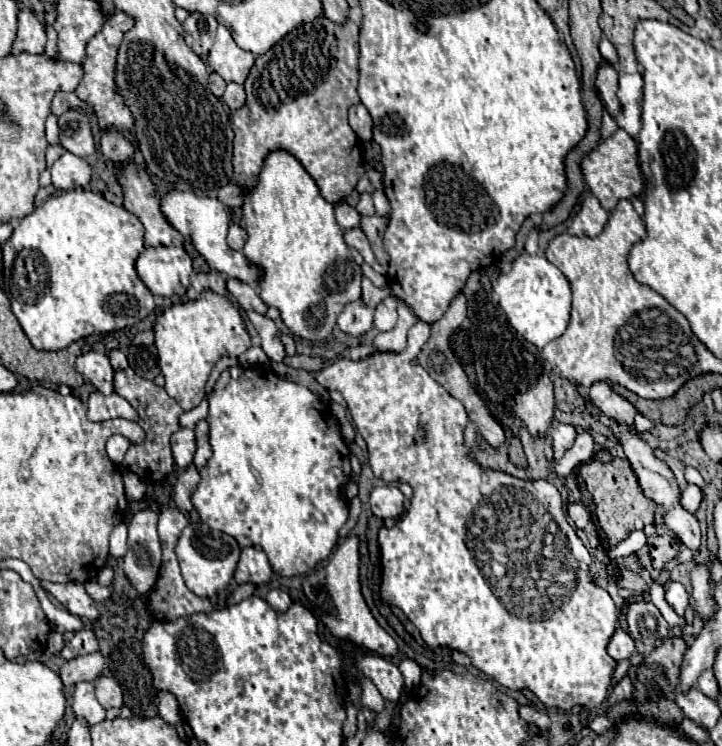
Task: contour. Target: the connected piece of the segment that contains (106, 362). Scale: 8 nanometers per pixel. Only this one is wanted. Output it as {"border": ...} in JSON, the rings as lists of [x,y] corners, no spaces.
{"border":[[[88,351],[76,359],[76,371],[84,375],[86,381],[90,381],[102,395],[114,393],[112,377],[114,369],[110,365],[110,359],[106,353]]]}

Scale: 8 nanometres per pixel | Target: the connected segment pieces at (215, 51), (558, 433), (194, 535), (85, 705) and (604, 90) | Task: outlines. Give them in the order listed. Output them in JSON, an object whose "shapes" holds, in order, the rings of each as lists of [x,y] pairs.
{"shapes":[[[[218,25],[214,47],[208,53],[208,65],[212,71],[216,71],[224,81],[244,85],[254,59],[256,57],[250,51],[244,51],[234,43],[230,31],[224,25]]],[[[554,423],[554,427],[550,429],[550,435],[552,435],[554,459],[560,459],[566,453],[566,449],[574,443],[576,429],[572,425],[566,425],[566,423]]],[[[190,523],[178,539],[176,555],[186,587],[198,597],[212,597],[230,583],[240,557],[240,547],[236,539],[222,531],[212,531],[206,523]]],[[[80,681],[76,685],[72,709],[76,717],[84,717],[90,725],[96,725],[98,721],[106,719],[106,709],[96,701],[94,685],[90,681]]],[[[608,63],[600,65],[598,77],[596,77],[596,89],[606,111],[612,117],[618,117],[618,107],[622,107],[622,103],[618,103],[618,73],[612,65]]]]}

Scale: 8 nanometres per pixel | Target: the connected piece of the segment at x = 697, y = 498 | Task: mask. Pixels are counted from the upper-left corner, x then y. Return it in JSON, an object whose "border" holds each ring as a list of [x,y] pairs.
{"border":[[[688,485],[684,491],[682,491],[682,505],[684,509],[688,509],[690,513],[694,513],[698,507],[700,507],[700,501],[702,501],[702,489],[698,485]]]}

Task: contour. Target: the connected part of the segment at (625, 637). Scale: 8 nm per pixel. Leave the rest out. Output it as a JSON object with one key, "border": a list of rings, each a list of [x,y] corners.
{"border":[[[618,627],[618,629],[614,631],[614,635],[610,637],[610,643],[608,643],[606,651],[608,651],[608,655],[610,655],[612,659],[616,659],[616,661],[630,659],[632,653],[636,651],[636,649],[634,649],[634,639],[632,639],[626,631],[622,631],[622,629]]]}

